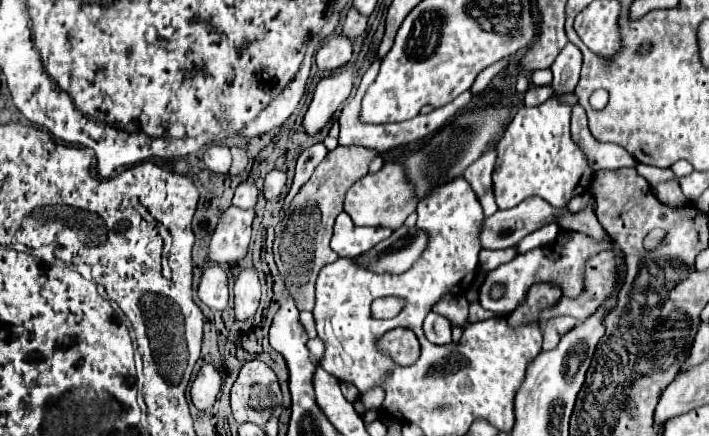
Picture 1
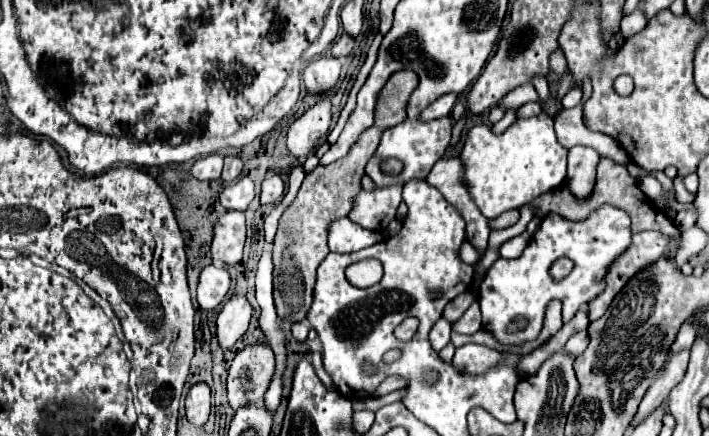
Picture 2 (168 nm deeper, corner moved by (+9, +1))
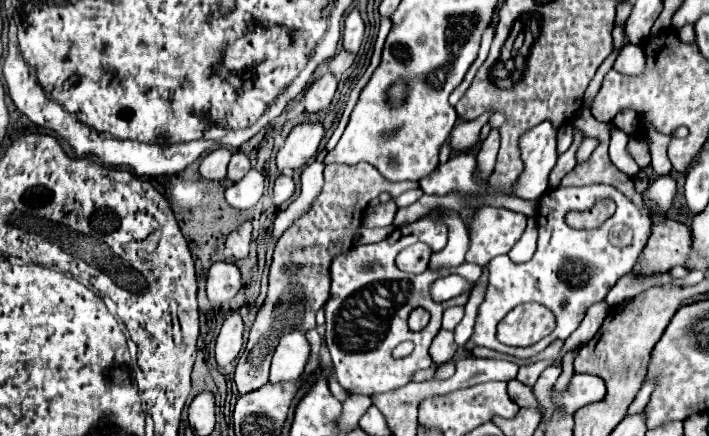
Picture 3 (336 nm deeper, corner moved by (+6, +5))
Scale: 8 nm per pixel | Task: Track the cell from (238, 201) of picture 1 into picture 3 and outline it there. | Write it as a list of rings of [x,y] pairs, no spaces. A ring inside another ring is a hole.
[[[252,168],[240,182],[226,188],[226,200],[236,210],[248,210],[262,198],[262,192],[264,192],[264,176]]]

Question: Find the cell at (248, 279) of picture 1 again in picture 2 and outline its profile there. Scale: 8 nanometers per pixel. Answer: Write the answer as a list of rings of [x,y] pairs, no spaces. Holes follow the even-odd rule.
[[[231,296],[217,318],[217,338],[221,348],[231,348],[247,330],[253,308],[245,296]]]

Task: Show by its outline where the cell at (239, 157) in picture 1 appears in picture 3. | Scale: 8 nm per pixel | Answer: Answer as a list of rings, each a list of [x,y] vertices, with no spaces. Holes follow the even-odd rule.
[[[236,152],[228,164],[228,180],[232,182],[238,182],[246,172],[250,170],[250,160],[246,154],[242,152]]]

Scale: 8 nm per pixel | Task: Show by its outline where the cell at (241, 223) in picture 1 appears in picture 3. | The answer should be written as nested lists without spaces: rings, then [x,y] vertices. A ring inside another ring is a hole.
[[[244,222],[238,230],[234,230],[228,236],[226,248],[234,258],[246,258],[250,252],[250,242],[252,242],[252,224]]]

